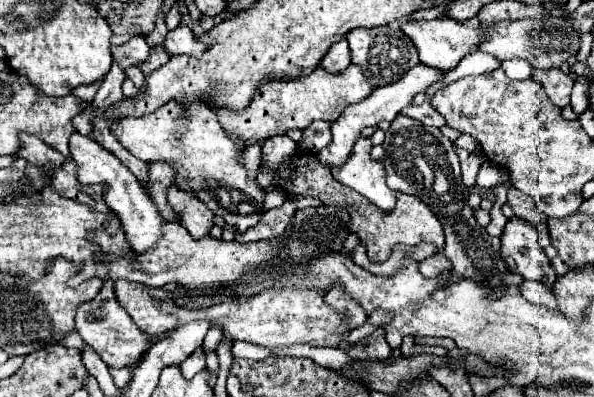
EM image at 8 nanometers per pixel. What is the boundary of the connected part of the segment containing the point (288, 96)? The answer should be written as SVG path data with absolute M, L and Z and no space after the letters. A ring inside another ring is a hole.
M350 65L344 73L332 75L330 71L318 67L314 73L292 79L292 81L266 81L260 85L258 93L250 101L250 105L240 111L222 111L218 109L216 115L220 119L220 125L230 133L244 139L244 143L256 143L274 135L284 135L288 129L306 129L312 121L322 119L328 123L334 123L344 107L364 101L376 87L368 83L364 71L356 65Z

